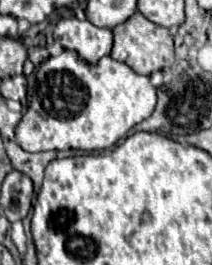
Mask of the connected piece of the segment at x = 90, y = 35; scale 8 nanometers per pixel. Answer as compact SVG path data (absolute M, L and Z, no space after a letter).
M62 18L56 24L54 38L58 38L66 50L78 52L78 56L90 64L96 64L112 50L112 30L98 28L88 20Z

